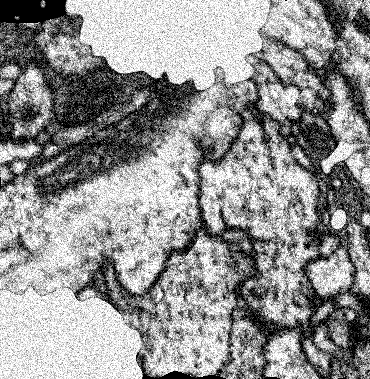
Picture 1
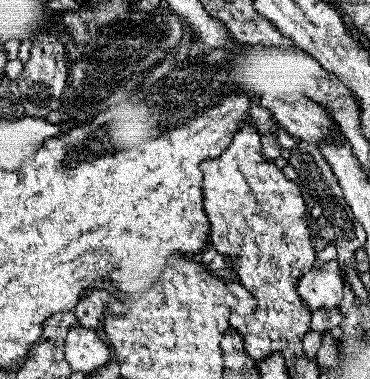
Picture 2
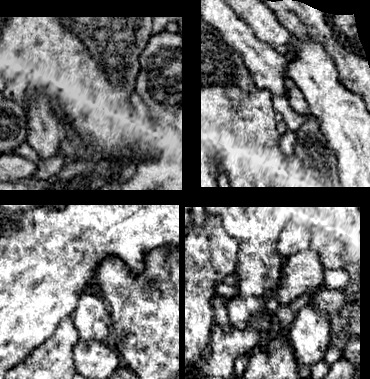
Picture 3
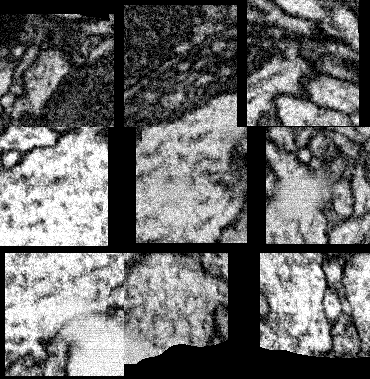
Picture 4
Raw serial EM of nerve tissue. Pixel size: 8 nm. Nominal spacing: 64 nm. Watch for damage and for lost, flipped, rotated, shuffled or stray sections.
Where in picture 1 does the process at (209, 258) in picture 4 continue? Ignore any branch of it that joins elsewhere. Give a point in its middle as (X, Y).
(260, 189)

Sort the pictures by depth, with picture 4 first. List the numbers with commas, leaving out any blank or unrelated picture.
4, 2, 1, 3

